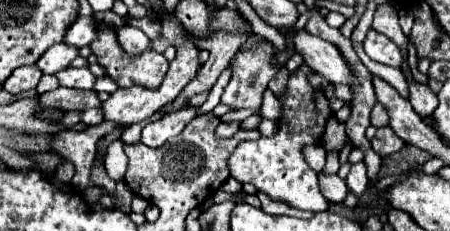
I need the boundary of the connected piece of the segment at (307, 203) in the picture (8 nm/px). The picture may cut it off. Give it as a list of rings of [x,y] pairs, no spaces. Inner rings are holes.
[[[302,65],[290,73],[284,93],[278,97],[282,113],[276,119],[276,133],[272,137],[260,135],[258,141],[244,141],[232,157],[228,159],[230,175],[240,183],[252,183],[258,191],[264,191],[270,199],[286,203],[296,209],[306,211],[324,211],[328,209],[328,201],[322,197],[318,187],[318,173],[306,163],[304,147],[320,143],[328,119],[334,117],[330,101],[322,93],[322,89],[314,87],[308,81],[308,75],[314,71],[310,65]]]

